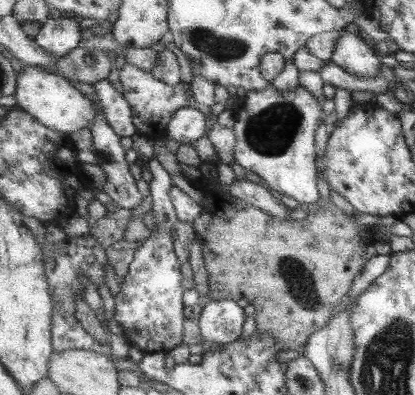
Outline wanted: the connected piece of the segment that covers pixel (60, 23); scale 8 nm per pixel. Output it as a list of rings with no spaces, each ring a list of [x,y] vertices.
[[[49,18],[35,39],[46,52],[60,58],[72,53],[82,42],[82,28],[77,18]]]

